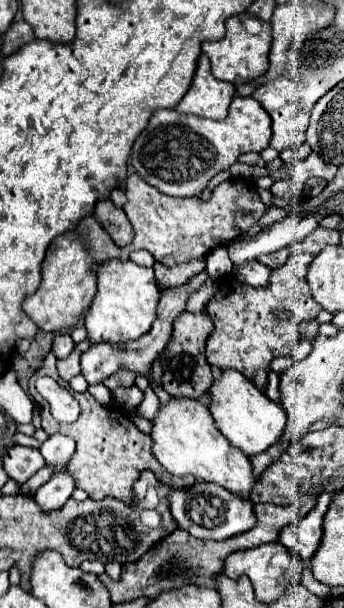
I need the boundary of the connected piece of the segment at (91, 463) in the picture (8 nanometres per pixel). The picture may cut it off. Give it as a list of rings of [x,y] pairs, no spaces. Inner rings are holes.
[[[50,352],[44,358],[44,364],[40,370],[34,372],[34,376],[28,380],[28,392],[34,398],[34,402],[40,404],[40,418],[42,418],[42,430],[46,434],[68,434],[76,440],[75,452],[67,464],[67,470],[74,474],[76,478],[76,486],[80,486],[84,492],[88,492],[88,496],[92,500],[102,500],[102,498],[116,498],[122,500],[124,504],[132,506],[134,502],[134,490],[132,484],[138,480],[142,470],[152,470],[164,484],[168,486],[190,486],[196,482],[194,476],[174,476],[168,474],[168,470],[164,470],[164,466],[160,466],[160,462],[156,462],[154,454],[152,454],[152,440],[148,438],[148,434],[140,432],[136,428],[136,424],[130,420],[130,416],[126,414],[124,408],[116,408],[116,406],[100,406],[88,392],[80,394],[80,406],[82,406],[82,414],[76,422],[72,424],[62,424],[58,420],[54,420],[54,416],[50,414],[50,406],[48,402],[34,390],[34,382],[42,376],[50,376],[54,378],[60,386],[70,386],[64,380],[58,378],[58,370],[56,370],[56,356]]]

